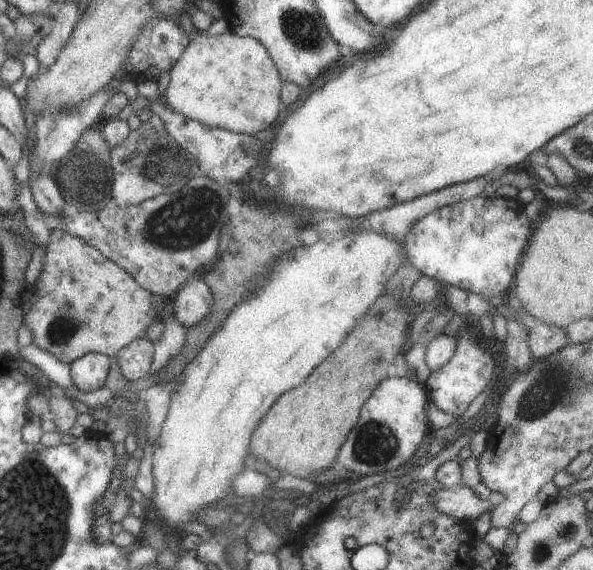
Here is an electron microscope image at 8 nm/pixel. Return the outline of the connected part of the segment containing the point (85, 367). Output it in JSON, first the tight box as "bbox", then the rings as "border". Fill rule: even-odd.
{"bbox":[69,352,110,392],"border":[[[97,352],[83,354],[69,363],[69,377],[76,388],[91,392],[101,388],[109,371],[110,357]]]}

